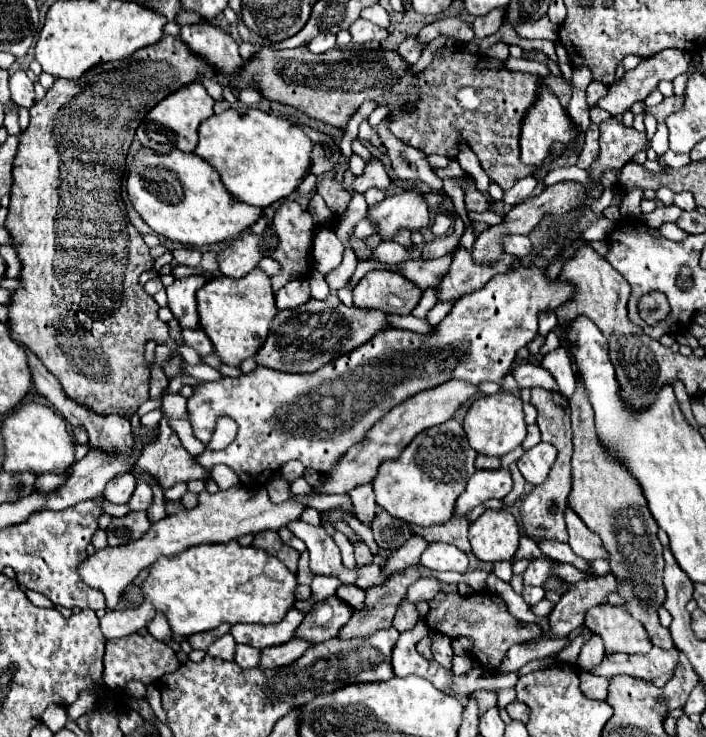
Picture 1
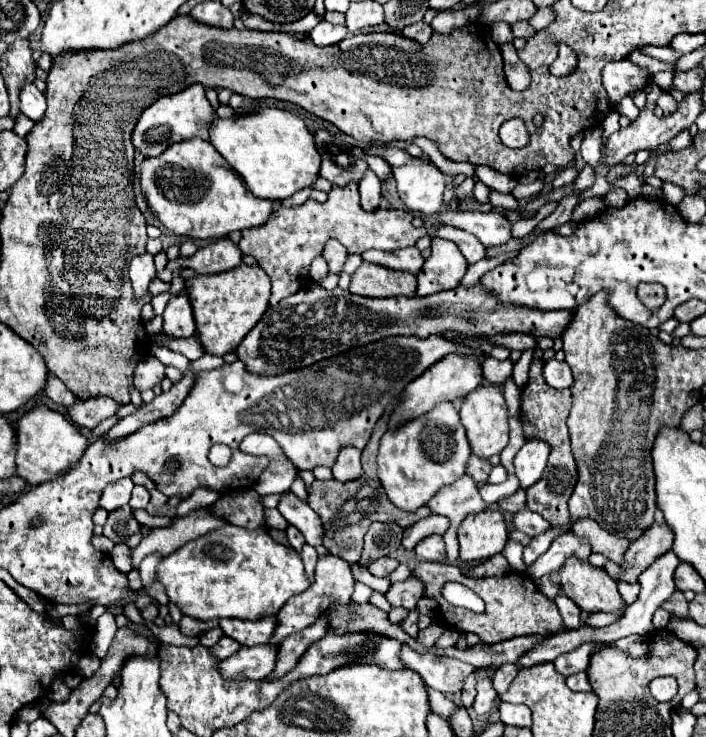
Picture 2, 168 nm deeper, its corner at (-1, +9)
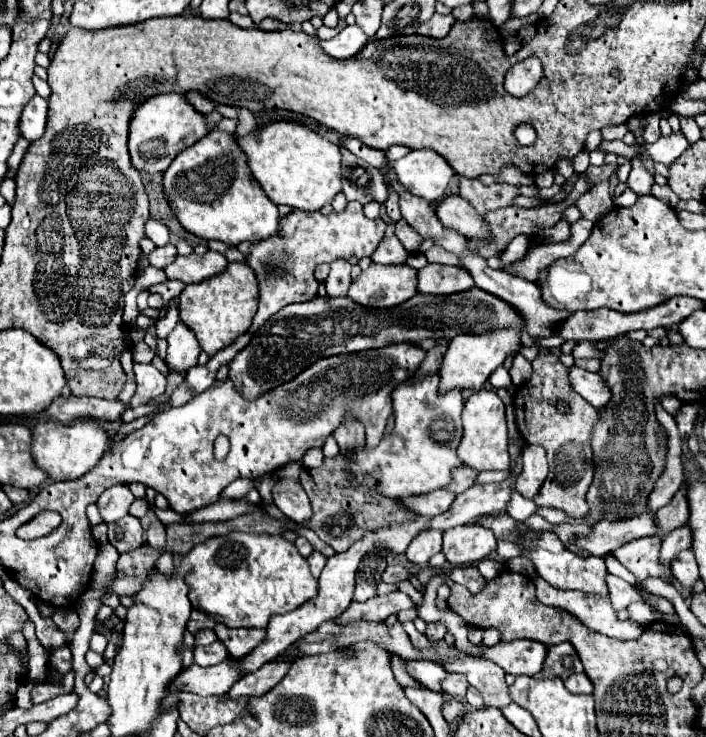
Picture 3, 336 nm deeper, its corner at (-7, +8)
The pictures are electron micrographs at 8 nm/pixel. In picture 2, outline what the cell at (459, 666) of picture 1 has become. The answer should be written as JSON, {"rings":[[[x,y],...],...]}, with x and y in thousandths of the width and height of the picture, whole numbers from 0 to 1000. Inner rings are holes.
{"rings":[[[635,852],[635,855],[632,855],[632,858],[623,863],[623,868],[618,871],[618,877],[623,877],[623,882],[643,879],[643,877],[646,877],[646,871],[649,871],[649,866],[652,866],[652,858],[649,858],[649,855]]]}

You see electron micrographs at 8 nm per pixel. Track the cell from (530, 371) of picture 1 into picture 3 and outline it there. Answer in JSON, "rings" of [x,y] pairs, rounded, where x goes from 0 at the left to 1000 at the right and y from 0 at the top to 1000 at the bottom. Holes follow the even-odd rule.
{"rings":[[[810,498],[807,501],[807,517],[810,517],[813,531],[819,536],[824,536],[844,555],[856,555],[861,550],[861,544],[867,539],[867,531],[847,506],[836,506],[830,501]]]}

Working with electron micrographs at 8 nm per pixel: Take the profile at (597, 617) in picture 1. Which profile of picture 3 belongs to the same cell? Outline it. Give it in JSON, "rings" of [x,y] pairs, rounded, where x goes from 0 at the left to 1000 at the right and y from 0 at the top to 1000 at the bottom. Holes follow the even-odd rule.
{"rings":[[[734,710],[731,737],[739,739],[739,756],[754,761],[754,767],[759,769],[759,777],[771,788],[776,788],[782,796],[790,796],[790,799],[819,799],[827,805],[861,807],[861,796],[858,796],[858,786],[856,786],[861,775],[858,775],[853,756],[819,756],[819,753],[802,748],[788,723],[762,723],[762,729],[756,734],[748,734],[751,720],[754,720],[751,715],[745,715],[742,710]]]}

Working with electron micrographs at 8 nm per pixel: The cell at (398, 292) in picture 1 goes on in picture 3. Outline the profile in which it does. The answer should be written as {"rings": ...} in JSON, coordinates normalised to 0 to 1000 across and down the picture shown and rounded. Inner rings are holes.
{"rings":[[[527,357],[496,387],[493,403],[516,417],[552,419],[589,400],[589,365],[578,360],[541,362]]]}

